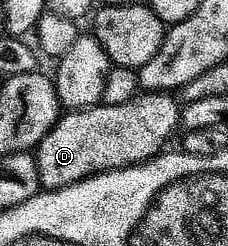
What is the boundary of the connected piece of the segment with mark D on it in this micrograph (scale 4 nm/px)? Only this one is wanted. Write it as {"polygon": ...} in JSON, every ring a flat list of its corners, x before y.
{"polygon":[[150,91,147,97,134,99,126,105,107,105,92,109,70,111,59,120,58,126,38,144,36,156,38,170,42,180,42,189,53,191,67,189,78,181,86,181,89,177,97,177,99,173,115,173,117,169,131,169,133,165,145,165,153,161,167,148,170,136,180,129,180,105,173,101,166,91]]}

